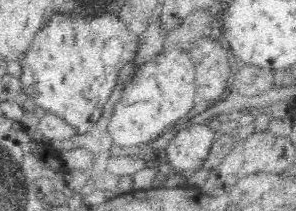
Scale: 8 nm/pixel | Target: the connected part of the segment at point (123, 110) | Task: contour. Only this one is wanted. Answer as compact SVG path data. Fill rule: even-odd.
M166 52L156 56L152 62L144 64L130 84L124 86L122 98L114 108L114 116L110 118L108 132L112 142L118 146L136 146L148 140L156 140L166 128L172 131L177 126L170 126L188 114L194 106L194 66L184 52Z

